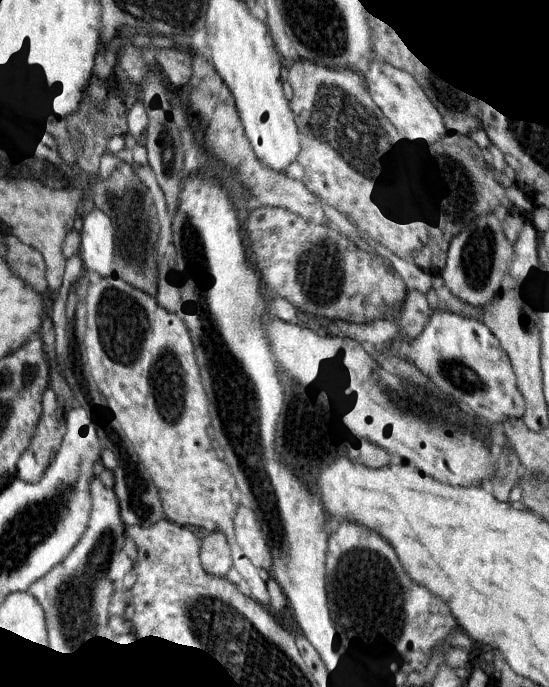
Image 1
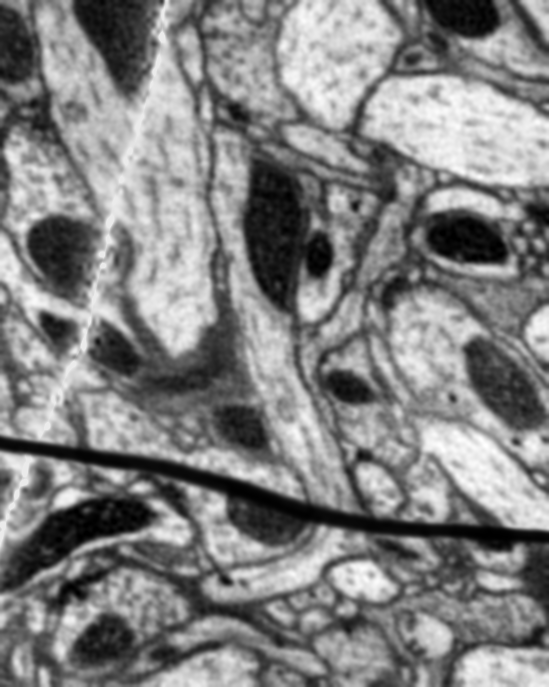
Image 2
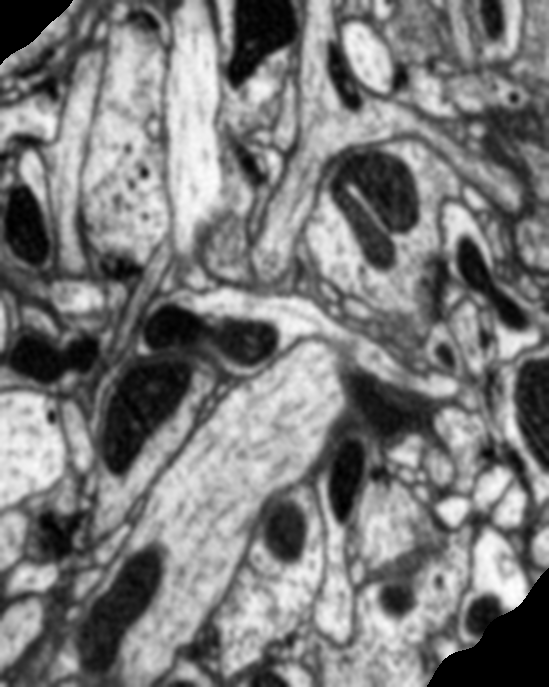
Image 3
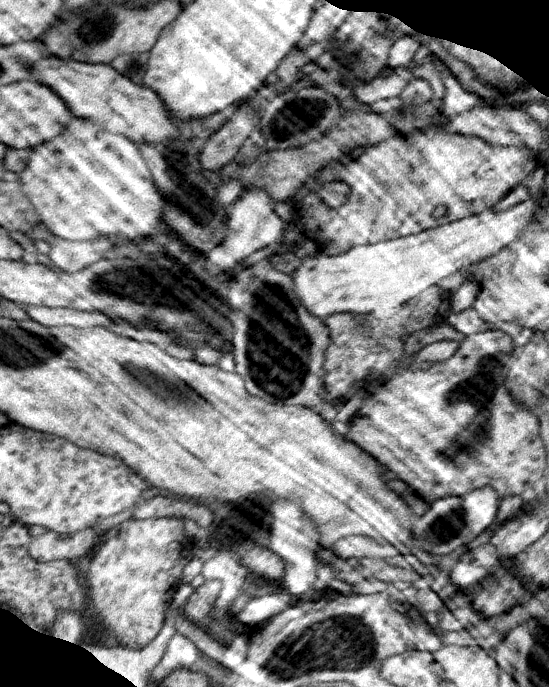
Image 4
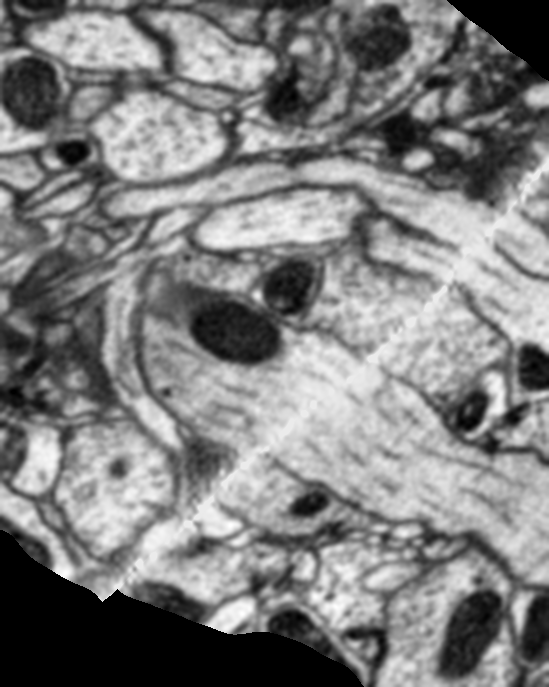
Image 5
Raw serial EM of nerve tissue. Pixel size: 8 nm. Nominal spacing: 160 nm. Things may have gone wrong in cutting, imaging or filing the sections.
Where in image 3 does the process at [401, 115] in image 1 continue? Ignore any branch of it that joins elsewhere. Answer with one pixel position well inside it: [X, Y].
[35, 116]

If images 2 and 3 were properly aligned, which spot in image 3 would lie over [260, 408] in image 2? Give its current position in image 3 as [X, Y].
[289, 284]

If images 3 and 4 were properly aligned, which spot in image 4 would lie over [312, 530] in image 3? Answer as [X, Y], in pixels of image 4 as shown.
[124, 497]

